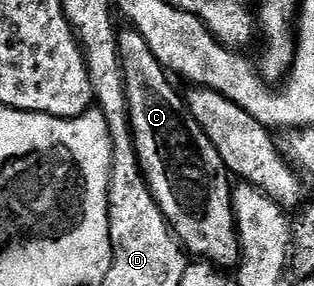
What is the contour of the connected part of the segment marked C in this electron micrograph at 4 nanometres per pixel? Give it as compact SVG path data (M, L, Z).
M133 28L121 29L116 43L120 49L120 67L124 73L128 119L132 121L136 155L158 208L189 255L196 254L192 256L211 262L217 268L235 267L240 260L240 237L236 235L236 213L232 211L233 187L228 186L230 175L221 167L214 144L210 144L206 132L192 119L182 94L172 87L169 71L151 52L150 45L146 44L142 35Z

